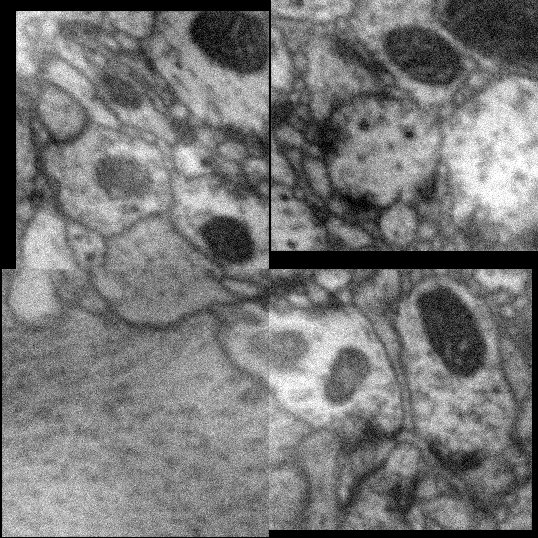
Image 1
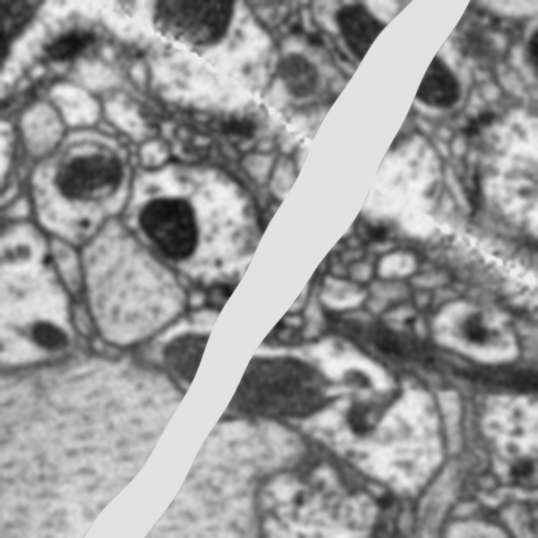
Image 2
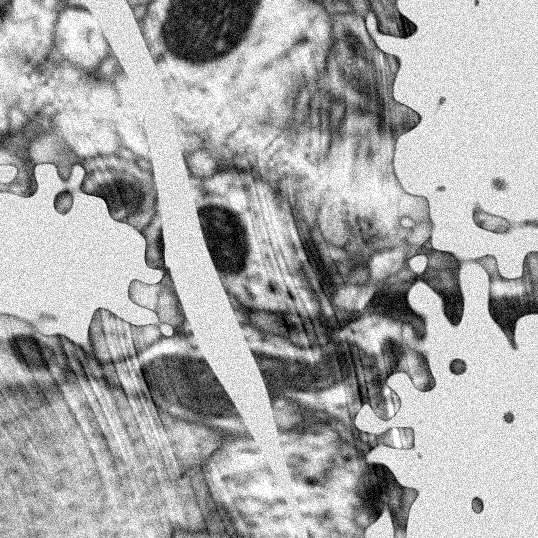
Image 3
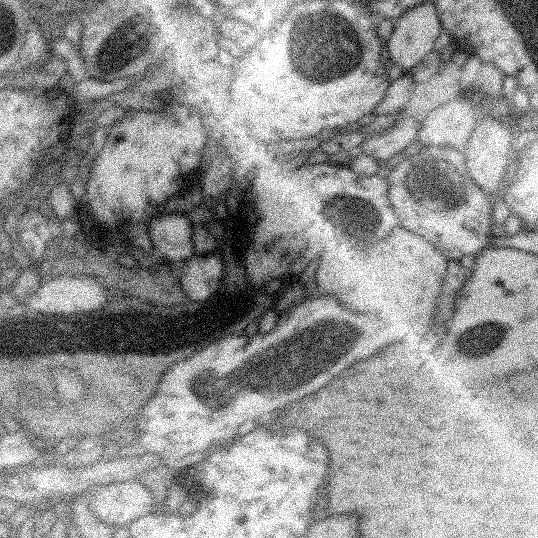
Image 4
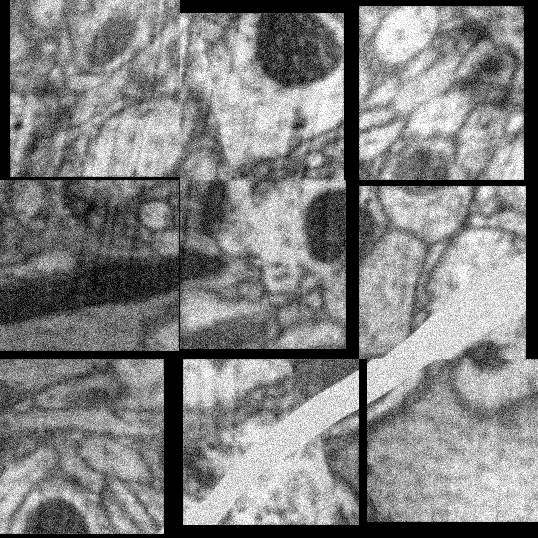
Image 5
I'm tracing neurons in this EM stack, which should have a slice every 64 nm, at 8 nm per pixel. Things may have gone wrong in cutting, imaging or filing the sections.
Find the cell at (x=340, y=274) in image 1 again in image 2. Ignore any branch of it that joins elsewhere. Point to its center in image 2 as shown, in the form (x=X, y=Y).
(x=338, y=295)

